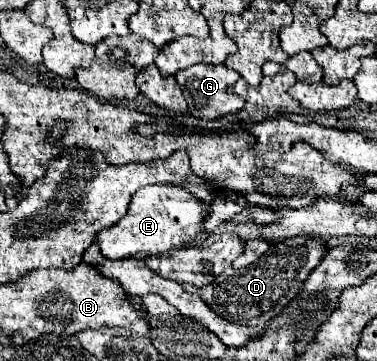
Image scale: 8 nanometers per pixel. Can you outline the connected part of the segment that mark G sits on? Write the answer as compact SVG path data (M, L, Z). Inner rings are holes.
M196 65L196 67L188 67L184 71L178 71L174 77L188 101L188 111L194 117L220 119L222 115L236 113L246 105L246 101L242 97L238 97L230 91L230 87L240 79L240 75L224 65Z

